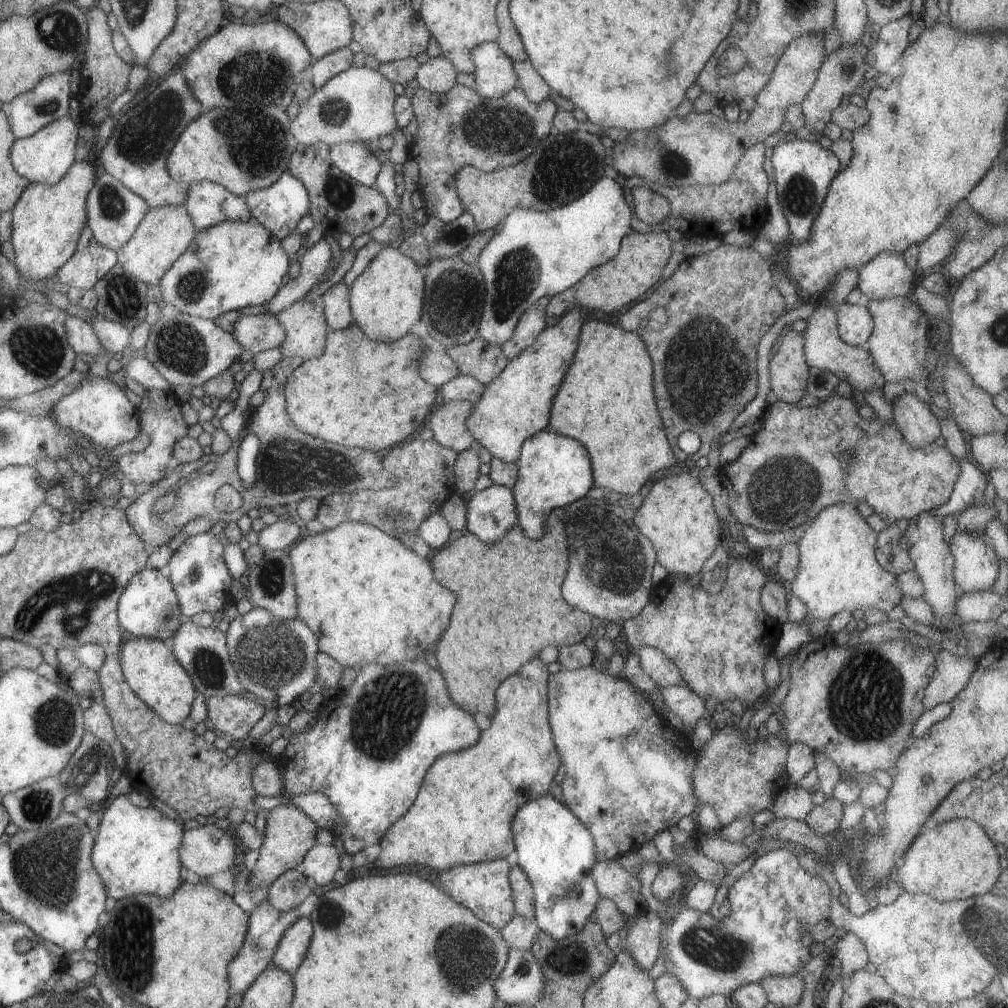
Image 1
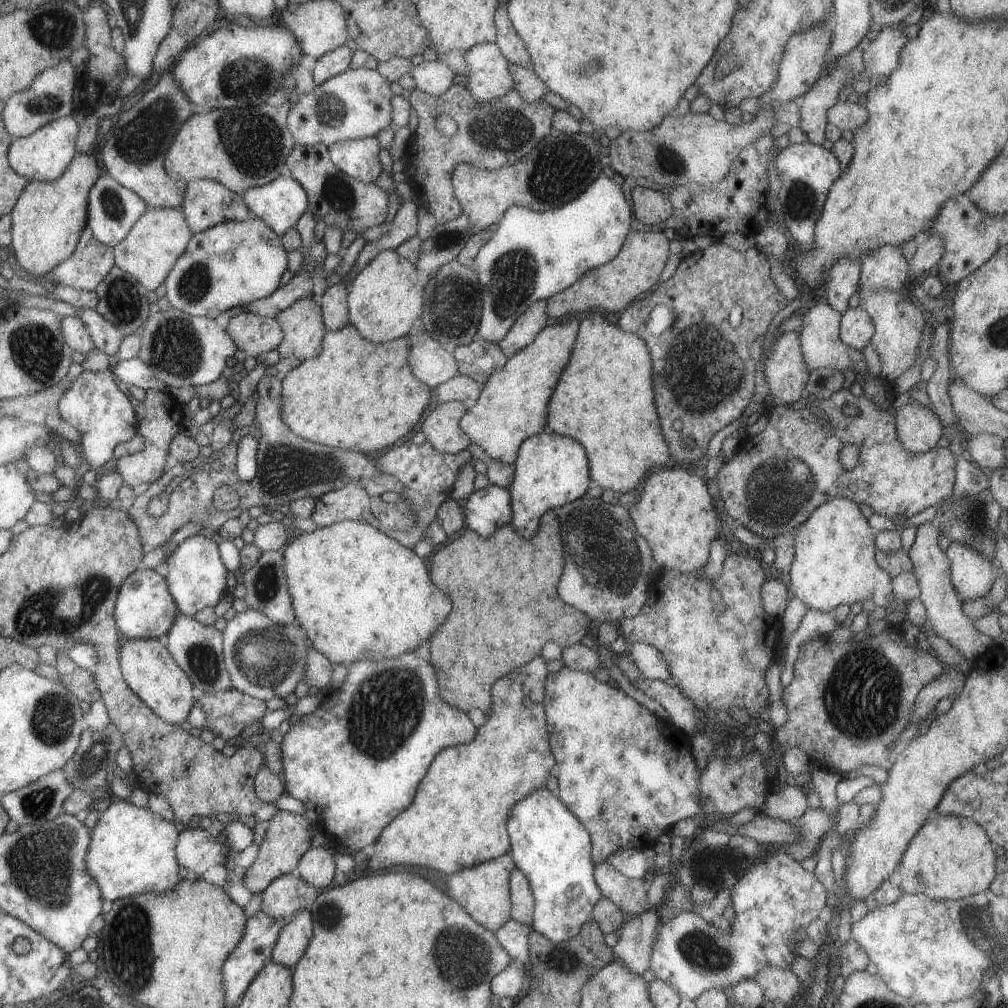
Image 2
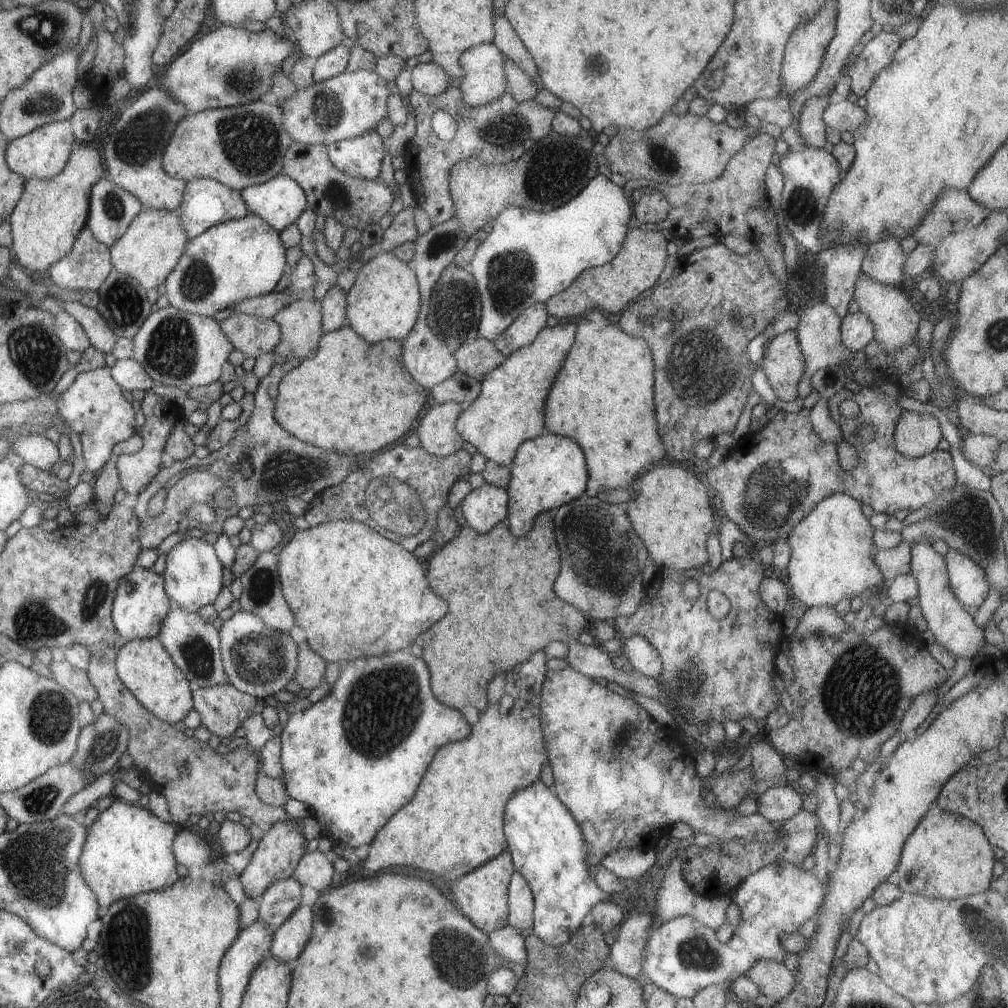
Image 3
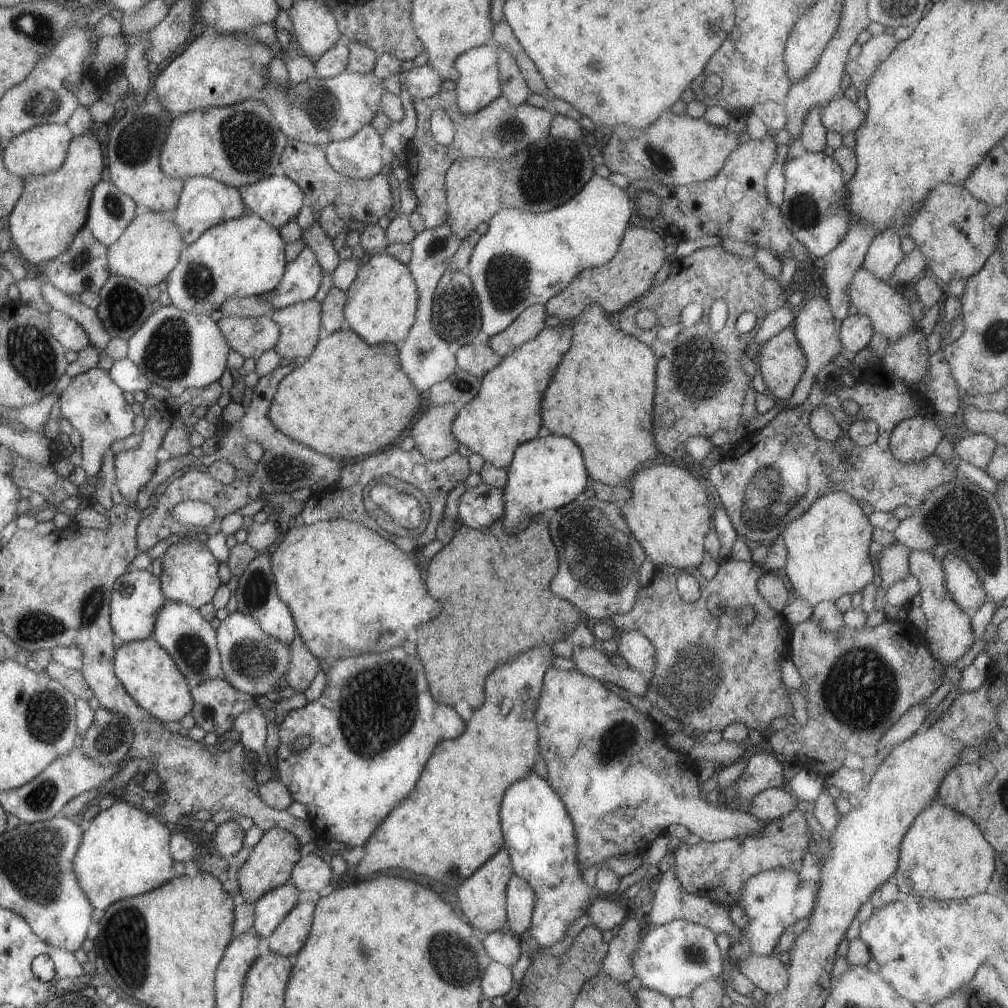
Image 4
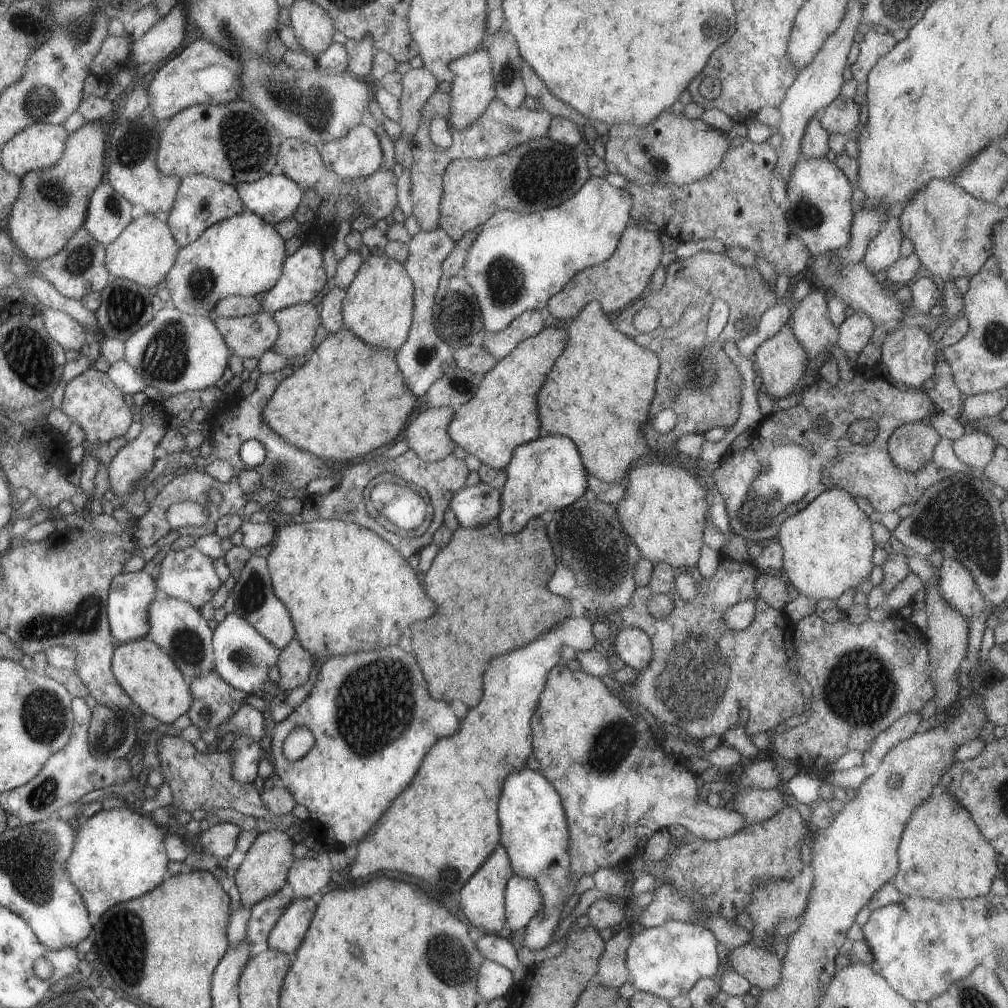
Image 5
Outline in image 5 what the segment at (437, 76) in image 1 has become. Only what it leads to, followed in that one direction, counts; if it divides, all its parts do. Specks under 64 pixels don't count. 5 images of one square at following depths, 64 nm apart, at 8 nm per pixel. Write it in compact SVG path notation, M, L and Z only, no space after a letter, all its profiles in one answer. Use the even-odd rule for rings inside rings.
M410 68L401 75L401 94L398 96L401 118L398 120L403 136L413 136L421 124L421 106L437 91L438 81L425 68Z

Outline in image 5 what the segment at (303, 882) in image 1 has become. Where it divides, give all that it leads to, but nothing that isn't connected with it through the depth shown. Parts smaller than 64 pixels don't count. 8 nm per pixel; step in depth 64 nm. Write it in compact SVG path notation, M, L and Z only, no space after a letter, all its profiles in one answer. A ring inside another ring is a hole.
M277 890L271 896L256 902L250 908L247 932L245 932L247 936L245 936L244 940L249 942L253 955L265 952L268 949L269 931L277 924L277 919L285 912L285 907L289 906L291 901L281 890Z

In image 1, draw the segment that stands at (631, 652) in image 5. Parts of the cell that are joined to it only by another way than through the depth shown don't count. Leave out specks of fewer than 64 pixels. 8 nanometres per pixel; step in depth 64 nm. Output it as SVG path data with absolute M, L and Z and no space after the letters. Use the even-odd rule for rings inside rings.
M641 646L634 651L637 652L641 670L644 670L657 685L666 687L683 684L683 678L677 666L661 650L657 650L656 647Z

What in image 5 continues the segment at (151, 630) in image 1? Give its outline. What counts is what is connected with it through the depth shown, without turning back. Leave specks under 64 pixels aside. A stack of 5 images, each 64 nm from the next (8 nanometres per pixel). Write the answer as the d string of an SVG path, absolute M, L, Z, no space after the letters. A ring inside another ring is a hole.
M145 571L123 572L111 579L106 602L106 614L111 636L119 642L124 643L146 638L147 632L149 632L147 606L149 606L149 602L155 600L155 594L157 594L155 581Z

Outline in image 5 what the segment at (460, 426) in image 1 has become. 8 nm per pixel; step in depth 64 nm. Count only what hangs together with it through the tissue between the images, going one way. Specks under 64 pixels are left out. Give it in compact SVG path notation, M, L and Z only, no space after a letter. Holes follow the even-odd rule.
M429 407L412 415L401 432L409 451L425 463L432 463L452 454L456 444L447 434L454 411L447 407Z

